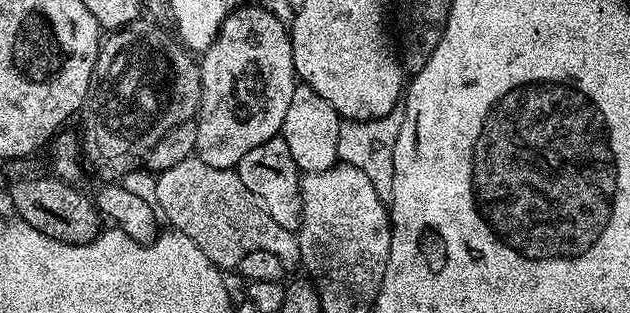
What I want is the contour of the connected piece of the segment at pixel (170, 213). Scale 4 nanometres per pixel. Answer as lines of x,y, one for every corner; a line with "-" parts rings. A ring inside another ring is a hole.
193,158
178,162
176,166
170,166
168,170
162,170
155,177
155,182
156,199
154,204
162,213
163,219
165,216
172,223
169,225
175,231
186,234
186,238
190,238
190,242
194,242
194,246
198,246
198,250
202,250
202,254
206,254
206,258
210,258
217,268
221,270
235,269
240,260
246,258
246,254
250,254
250,250
266,250
270,254
275,254
278,262
282,262
285,269
288,270
292,270
292,267
300,264
299,235
293,229
278,226
278,222
274,222
274,218
270,218
270,214
266,214
262,202
257,196
250,194
250,190
246,190
246,186
242,186
242,178
238,178
235,170
206,166
206,162

